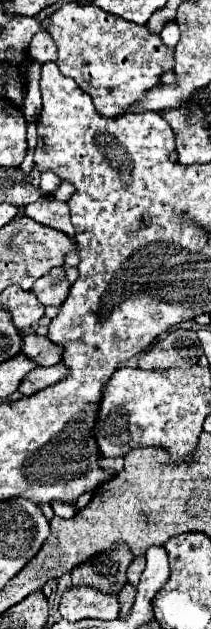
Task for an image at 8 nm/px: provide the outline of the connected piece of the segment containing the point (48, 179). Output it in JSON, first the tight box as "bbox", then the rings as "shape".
{"bbox":[40,171,60,195],"shape":[[[42,171],[40,173],[40,189],[44,191],[44,193],[48,193],[48,195],[54,195],[54,191],[56,191],[56,187],[60,185],[60,177],[56,175],[56,173],[52,173],[52,171]]]}

